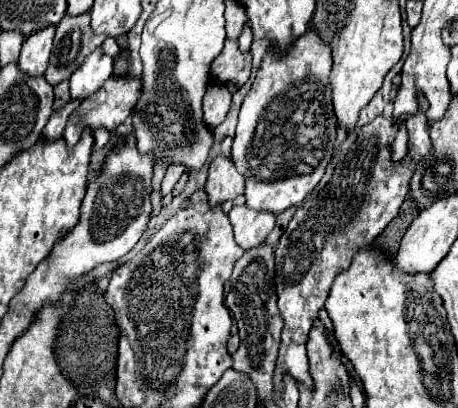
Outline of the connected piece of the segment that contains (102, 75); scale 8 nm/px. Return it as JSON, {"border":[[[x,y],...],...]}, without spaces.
{"border":[[[101,48],[93,50],[85,62],[73,72],[71,84],[71,98],[87,98],[97,92],[103,82],[113,74],[113,58],[103,54]]]}

